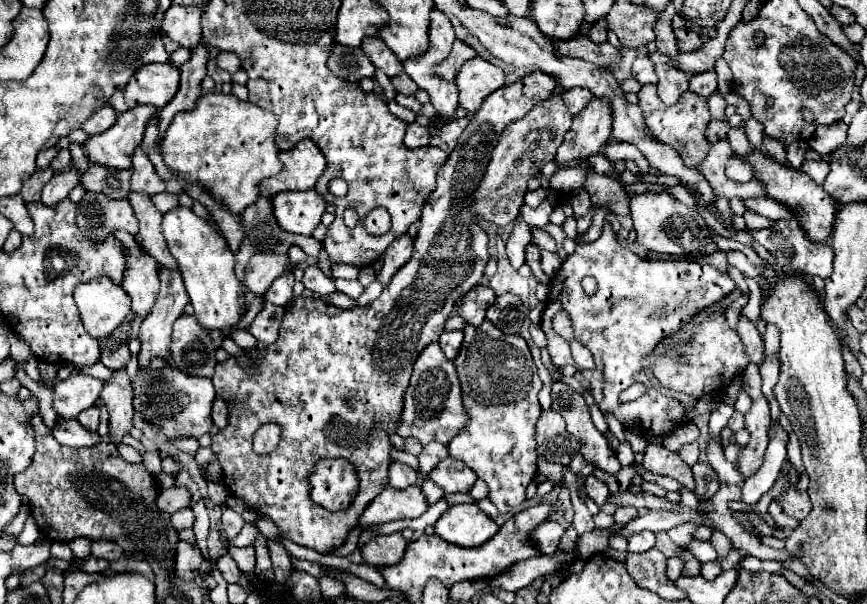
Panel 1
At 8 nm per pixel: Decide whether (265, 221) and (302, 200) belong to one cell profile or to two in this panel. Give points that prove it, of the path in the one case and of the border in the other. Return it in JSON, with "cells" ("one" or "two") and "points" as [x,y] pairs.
{"cells":"two","points":[[271,198],[273,212],[276,216],[277,224],[280,225],[280,227],[284,229],[285,232],[293,233],[297,236],[312,236]]}

